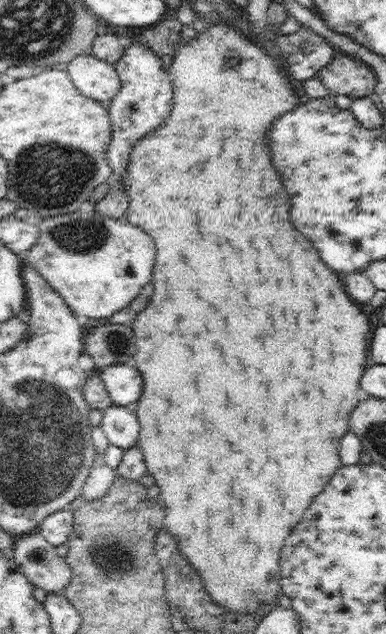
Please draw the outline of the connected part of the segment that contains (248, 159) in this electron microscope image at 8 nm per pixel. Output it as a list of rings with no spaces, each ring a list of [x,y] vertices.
[[[224,21],[222,23],[210,24],[204,33],[200,33],[194,41],[186,43],[182,47],[178,47],[173,65],[171,66],[170,76],[173,79],[175,86],[175,102],[176,110],[173,111],[170,122],[160,127],[158,132],[151,132],[142,142],[136,145],[131,158],[129,166],[129,174],[123,178],[127,184],[129,195],[132,196],[132,208],[130,208],[130,220],[138,226],[142,226],[146,232],[150,232],[156,242],[158,242],[158,248],[160,248],[160,256],[158,256],[158,270],[156,270],[156,296],[152,298],[150,302],[150,308],[146,312],[142,312],[134,324],[136,328],[136,334],[138,334],[138,354],[136,354],[136,362],[138,362],[138,368],[142,370],[142,374],[146,374],[146,394],[140,402],[140,412],[138,412],[143,429],[139,440],[139,447],[146,456],[147,466],[149,472],[152,474],[157,481],[157,485],[161,489],[161,501],[166,505],[167,516],[166,516],[166,528],[170,533],[178,534],[178,540],[182,542],[181,549],[186,556],[190,559],[190,562],[194,562],[194,566],[197,566],[198,572],[202,574],[205,585],[210,591],[210,595],[214,597],[214,601],[218,605],[224,605],[229,608],[232,612],[258,612],[261,609],[261,605],[268,603],[277,607],[279,605],[280,596],[282,593],[282,563],[284,561],[284,550],[286,546],[286,540],[288,536],[292,534],[292,530],[302,522],[302,518],[306,516],[308,508],[313,505],[313,502],[317,500],[316,496],[325,493],[326,488],[333,482],[334,476],[345,466],[343,462],[343,456],[340,456],[340,450],[342,450],[342,438],[350,432],[350,412],[358,406],[358,390],[360,390],[360,376],[364,374],[366,370],[366,352],[368,352],[368,332],[370,332],[370,322],[366,318],[364,312],[360,312],[354,302],[350,300],[350,294],[344,290],[344,282],[342,278],[336,274],[336,270],[332,270],[320,256],[320,252],[316,250],[314,242],[310,242],[292,222],[292,198],[288,194],[288,188],[284,184],[284,178],[282,174],[276,170],[274,166],[274,160],[272,160],[272,154],[270,154],[270,142],[268,142],[268,132],[272,128],[272,124],[276,120],[280,120],[284,114],[300,108],[300,94],[296,94],[294,86],[292,86],[292,80],[288,78],[291,76],[284,65],[284,62],[278,57],[270,56],[268,50],[264,50],[262,46],[256,46],[250,38],[246,38],[237,27],[234,25],[226,25]]]

